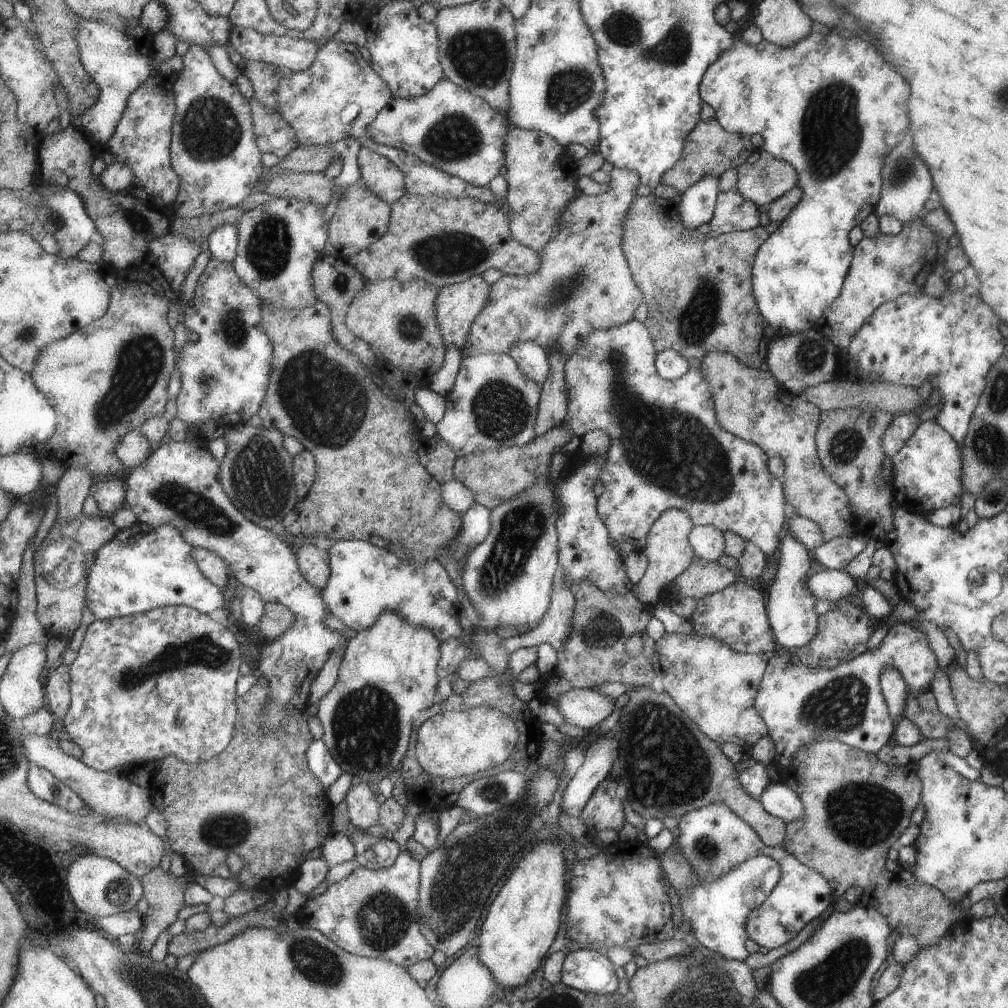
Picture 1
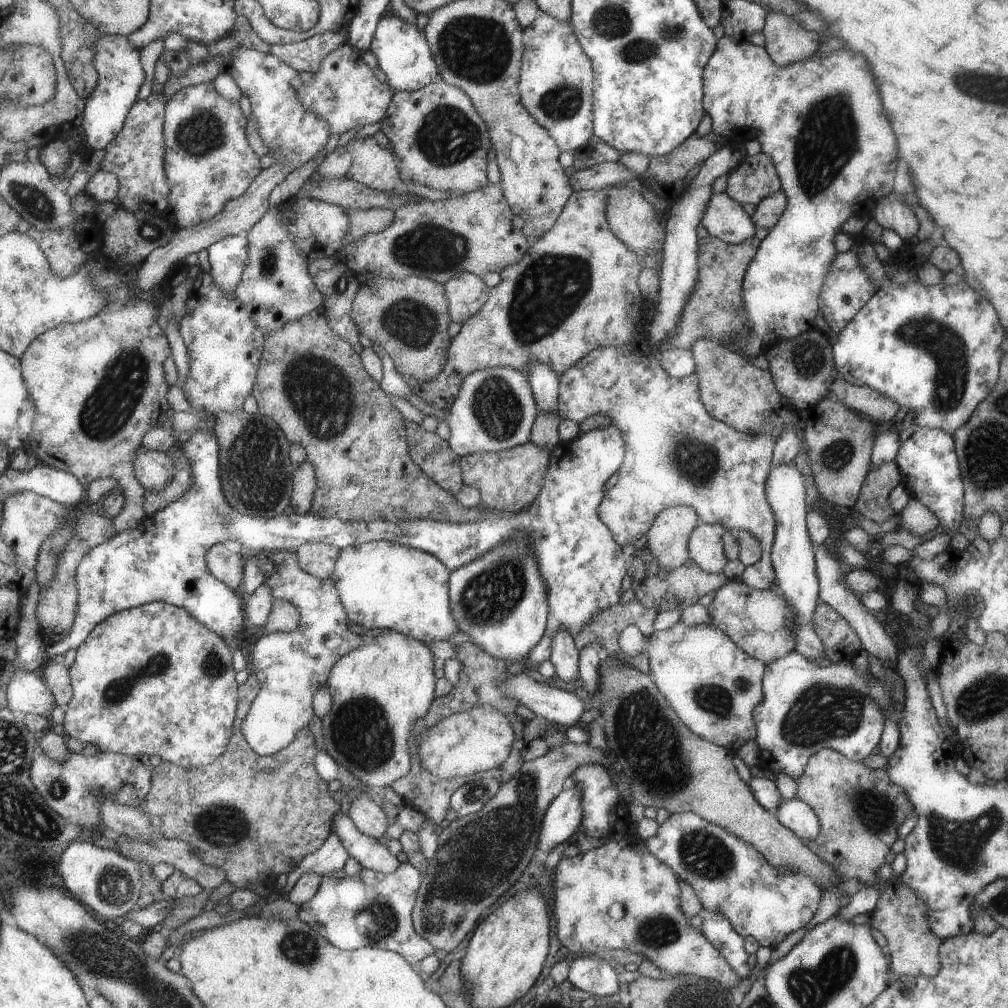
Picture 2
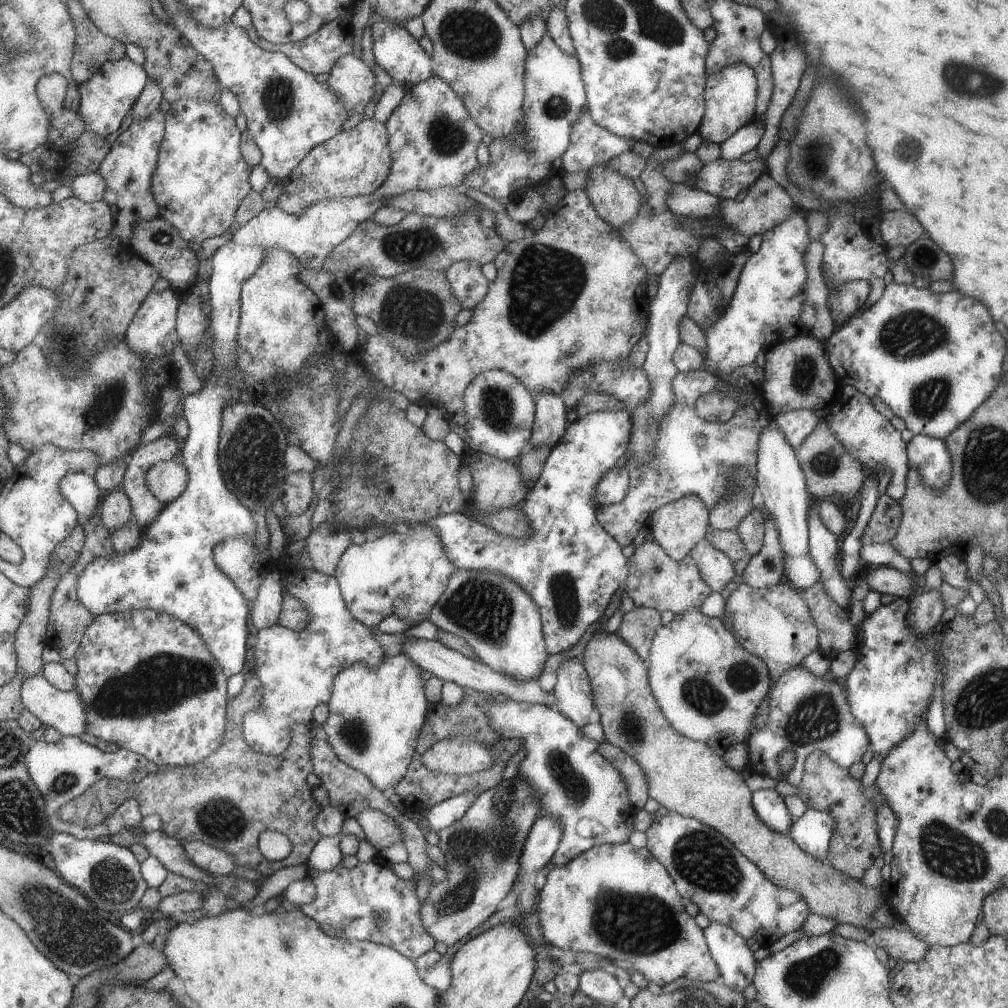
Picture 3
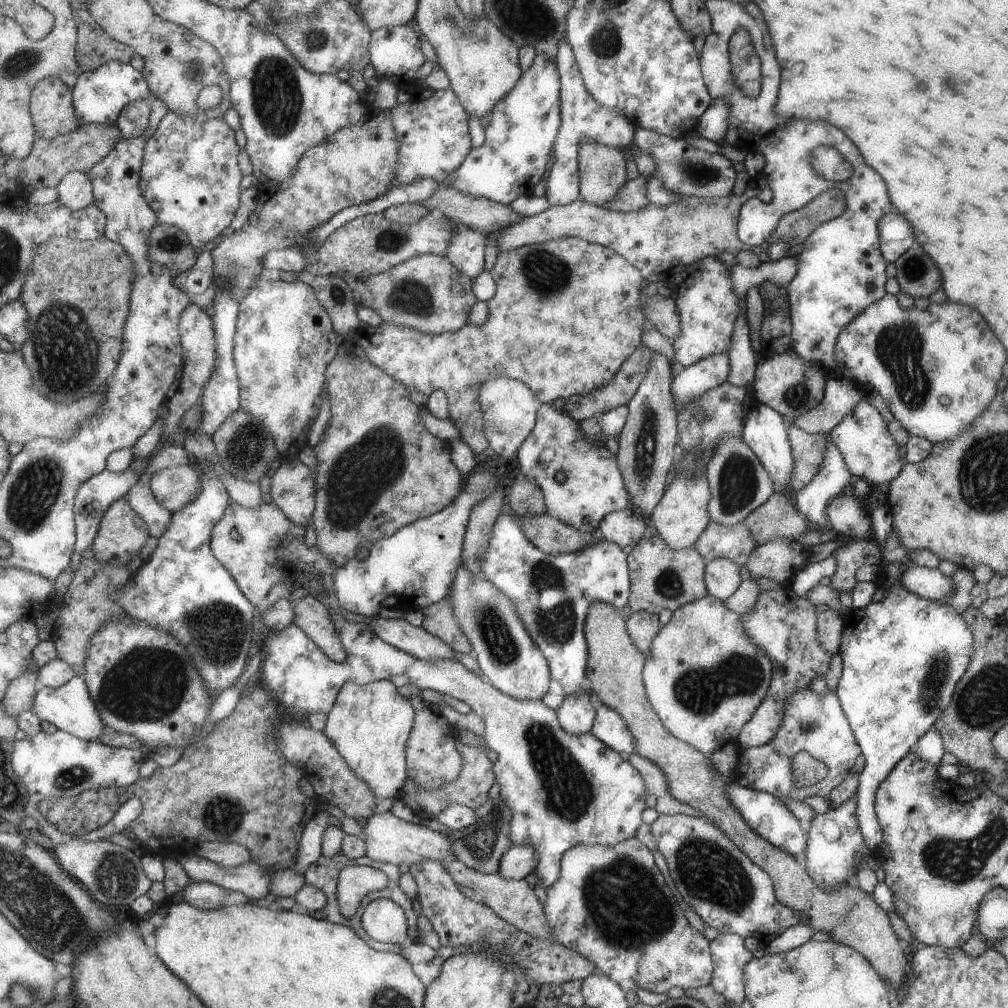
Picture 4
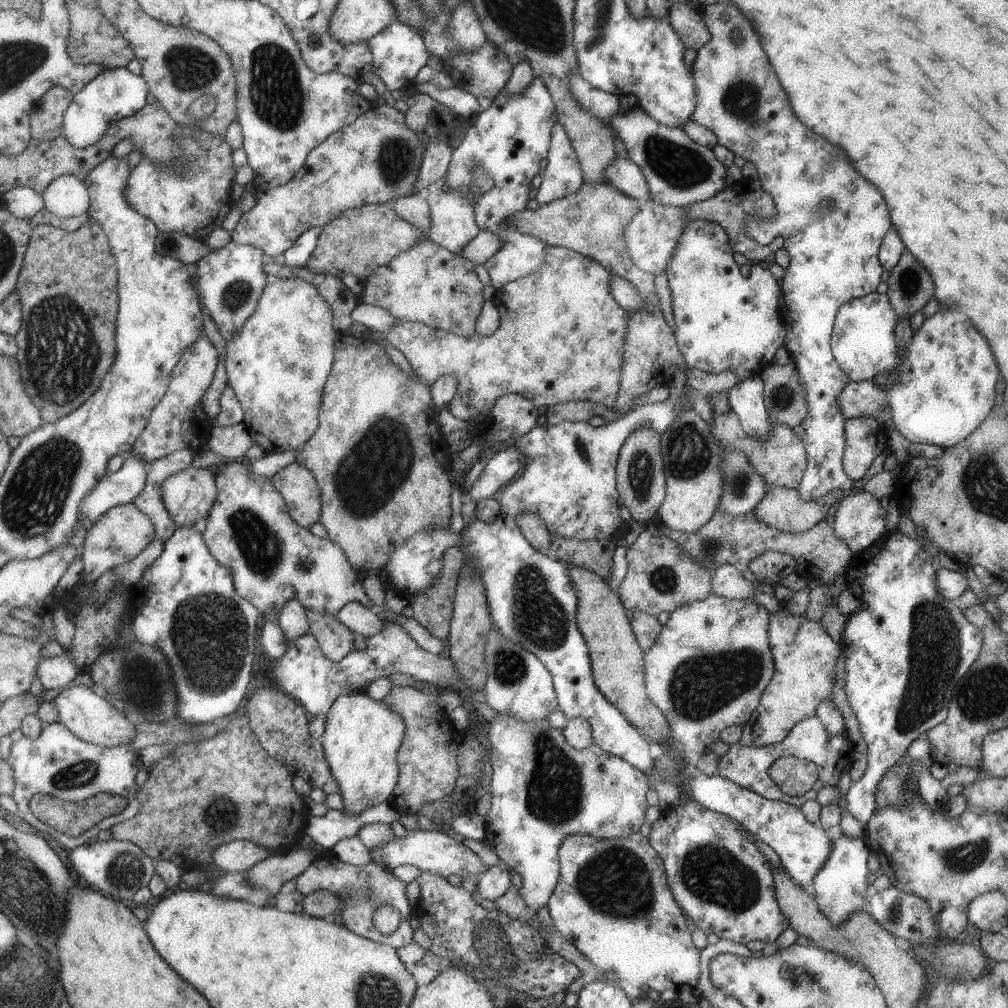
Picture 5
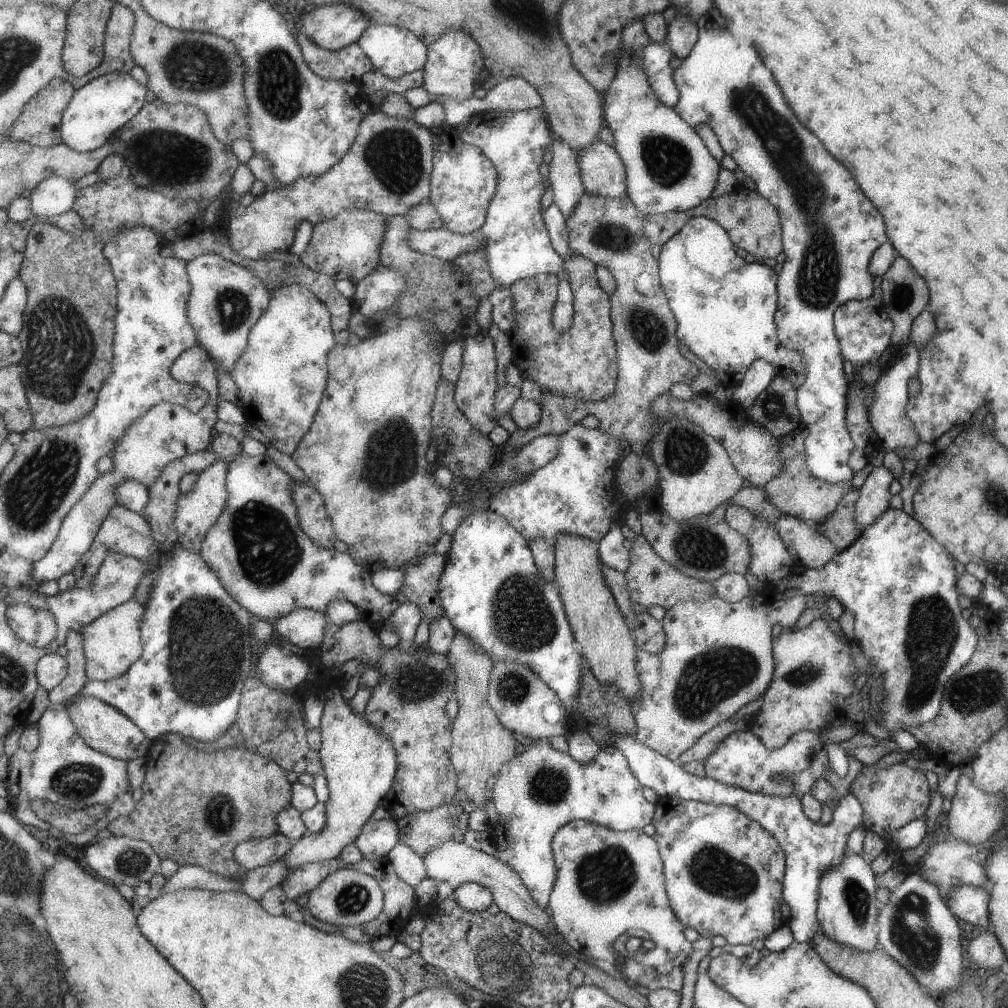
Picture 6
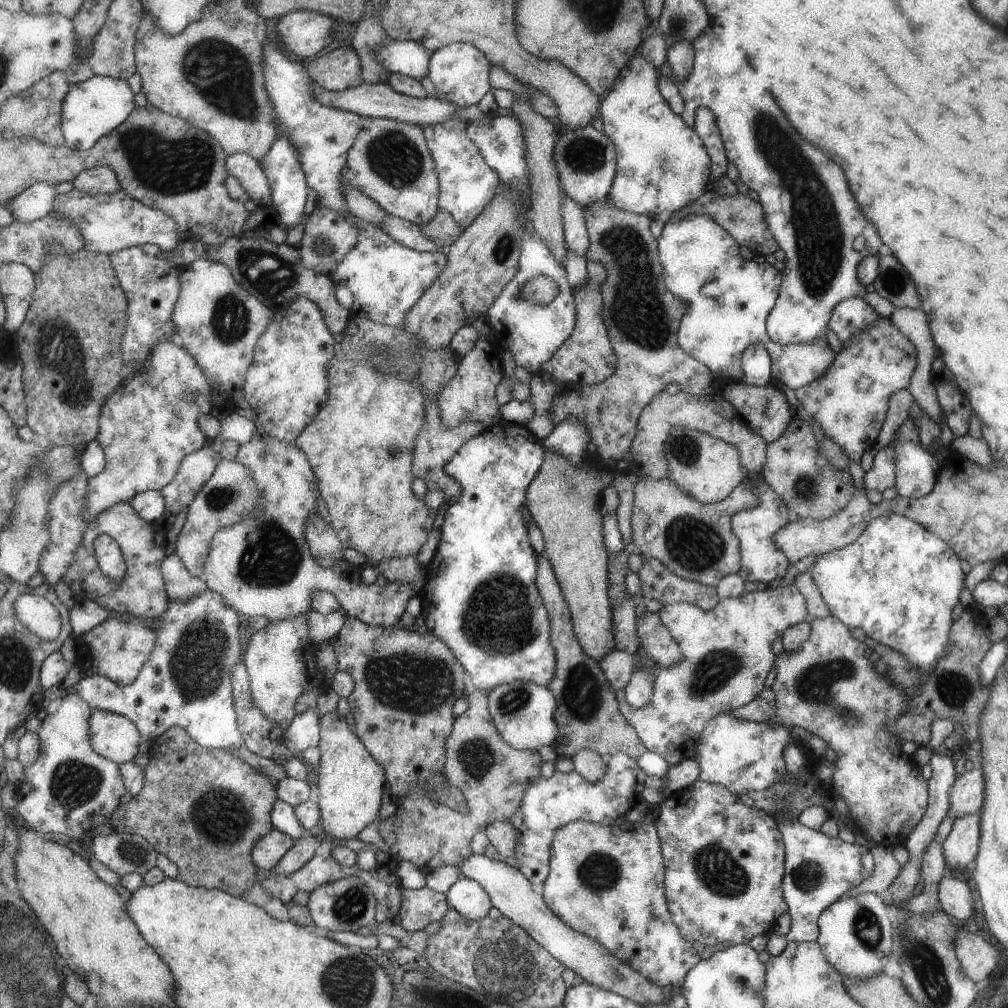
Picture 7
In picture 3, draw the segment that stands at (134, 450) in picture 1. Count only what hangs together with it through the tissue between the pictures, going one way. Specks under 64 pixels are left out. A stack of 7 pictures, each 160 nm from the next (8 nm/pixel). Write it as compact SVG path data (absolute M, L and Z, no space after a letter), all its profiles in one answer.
M180 459L158 462L148 472L148 485L151 492L164 504L177 500L185 492L189 473Z

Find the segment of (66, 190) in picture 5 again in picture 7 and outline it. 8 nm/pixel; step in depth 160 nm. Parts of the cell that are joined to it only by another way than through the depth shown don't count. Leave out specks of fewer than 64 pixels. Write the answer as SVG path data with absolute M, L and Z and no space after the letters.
M35 183L13 197L7 207L14 212L17 221L30 223L50 214L57 195L54 185Z

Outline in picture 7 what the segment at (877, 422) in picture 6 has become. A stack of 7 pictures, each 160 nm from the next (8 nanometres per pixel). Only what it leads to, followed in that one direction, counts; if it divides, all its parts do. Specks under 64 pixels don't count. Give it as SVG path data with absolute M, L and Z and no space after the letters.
M900 439L894 445L894 452L896 494L908 499L918 499L929 494L935 484L940 462L920 442Z

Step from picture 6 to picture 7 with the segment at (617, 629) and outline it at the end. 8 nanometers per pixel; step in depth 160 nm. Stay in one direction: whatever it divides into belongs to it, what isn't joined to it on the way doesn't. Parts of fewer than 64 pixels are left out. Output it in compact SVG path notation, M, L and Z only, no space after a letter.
M543 448L545 459L539 472L530 482L526 492L525 505L531 521L542 534L544 554L551 563L552 571L567 603L574 635L587 656L593 661L604 659L608 652L614 651L614 636L611 632L610 620L612 610L607 593L609 591L609 572L606 563L607 548L604 545L604 528L602 514L598 511L598 496L601 490L611 485L612 475L605 470L592 467L576 467L559 453Z

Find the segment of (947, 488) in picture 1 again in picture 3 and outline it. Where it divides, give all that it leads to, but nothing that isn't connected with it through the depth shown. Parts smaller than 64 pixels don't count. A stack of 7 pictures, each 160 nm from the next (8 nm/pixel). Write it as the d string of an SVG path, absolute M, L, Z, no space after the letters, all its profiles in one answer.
M913 435L906 443L908 466L920 476L920 483L938 489L950 477L950 453L942 439Z

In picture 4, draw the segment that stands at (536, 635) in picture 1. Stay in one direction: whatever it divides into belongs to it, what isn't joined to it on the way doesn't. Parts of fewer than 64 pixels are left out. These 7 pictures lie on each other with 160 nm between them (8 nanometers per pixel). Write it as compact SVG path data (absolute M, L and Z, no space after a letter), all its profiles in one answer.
M591 694L563 696L557 712L558 723L571 735L590 732L594 719L594 706L589 702Z

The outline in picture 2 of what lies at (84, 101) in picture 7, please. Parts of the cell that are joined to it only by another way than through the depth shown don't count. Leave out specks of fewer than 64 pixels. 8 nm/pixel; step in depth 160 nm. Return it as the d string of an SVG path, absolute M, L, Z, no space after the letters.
M106 34L95 42L93 64L100 80L92 96L86 99L82 128L85 129L88 144L96 150L105 149L125 127L127 116L135 102L139 101L139 90L147 80L141 64L141 50L133 48L131 40L124 35Z

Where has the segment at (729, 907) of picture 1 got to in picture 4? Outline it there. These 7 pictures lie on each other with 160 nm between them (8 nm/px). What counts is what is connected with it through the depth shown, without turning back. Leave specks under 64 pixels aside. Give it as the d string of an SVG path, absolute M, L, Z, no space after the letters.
M718 932L710 942L714 970L709 985L735 1006L746 998L742 970L752 957L751 952L745 950L743 939L735 933Z

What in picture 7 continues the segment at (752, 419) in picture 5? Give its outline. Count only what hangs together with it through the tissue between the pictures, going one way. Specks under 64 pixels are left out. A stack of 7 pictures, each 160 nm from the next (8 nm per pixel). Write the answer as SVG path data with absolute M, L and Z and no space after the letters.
M759 343L749 346L742 354L742 380L746 385L761 387L771 374L770 354Z

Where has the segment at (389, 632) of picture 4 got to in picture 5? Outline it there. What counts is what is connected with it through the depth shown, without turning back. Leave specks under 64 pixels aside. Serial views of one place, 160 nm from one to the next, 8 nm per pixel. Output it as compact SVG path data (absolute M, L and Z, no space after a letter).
M353 601L341 607L334 615L351 632L368 637L375 634L384 623L384 619L378 618L374 608L367 608Z

